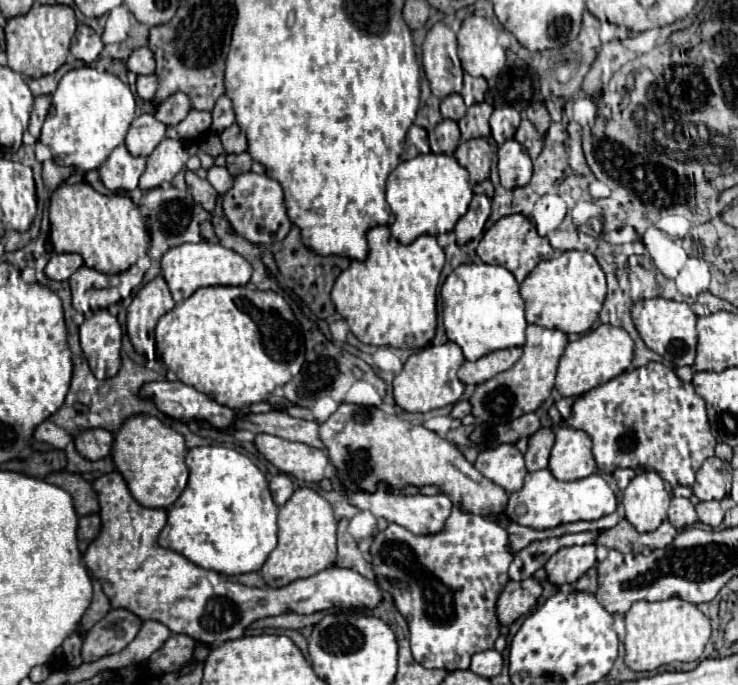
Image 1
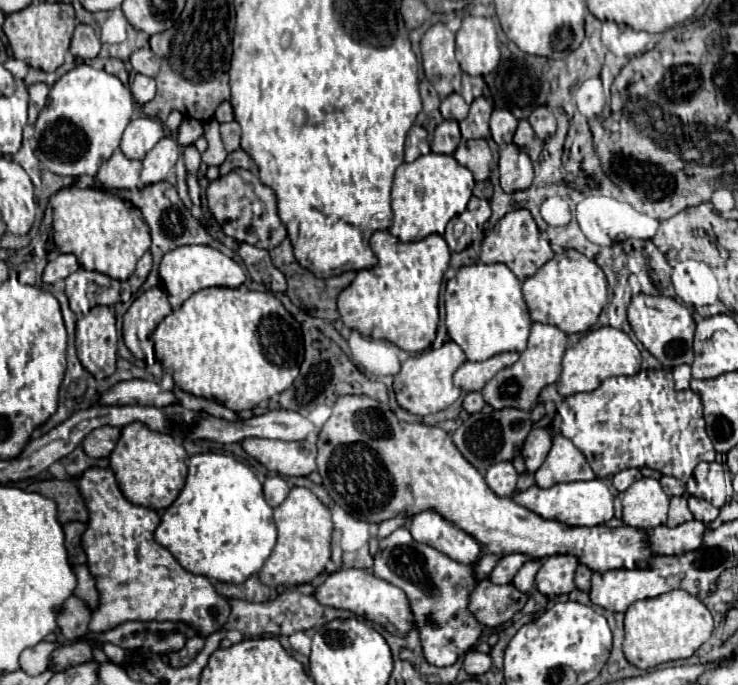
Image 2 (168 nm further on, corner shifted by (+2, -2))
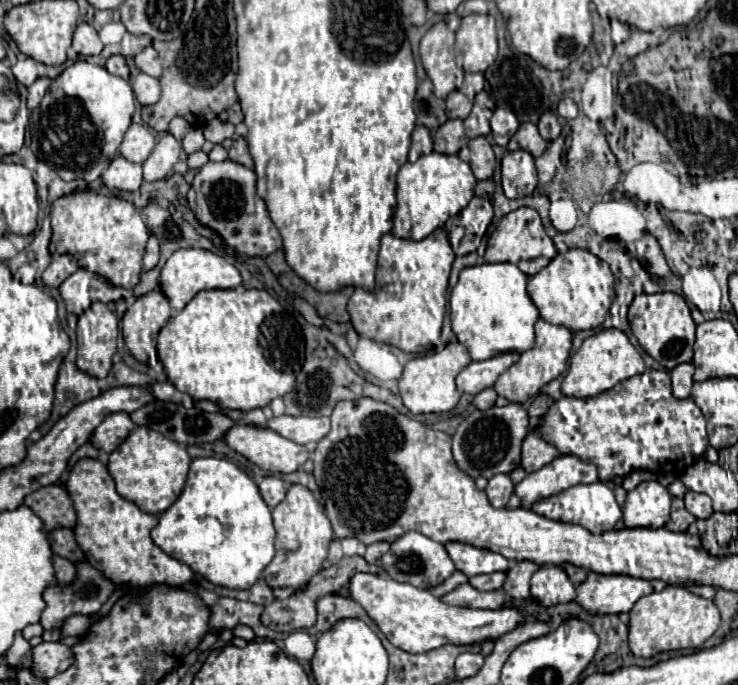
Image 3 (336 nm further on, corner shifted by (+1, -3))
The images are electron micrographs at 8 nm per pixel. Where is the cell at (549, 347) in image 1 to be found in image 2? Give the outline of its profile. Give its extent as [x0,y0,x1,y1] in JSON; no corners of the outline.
[483,323,567,411]

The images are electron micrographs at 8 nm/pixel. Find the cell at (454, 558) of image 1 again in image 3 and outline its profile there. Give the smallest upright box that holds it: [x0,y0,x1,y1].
[382,532,456,588]

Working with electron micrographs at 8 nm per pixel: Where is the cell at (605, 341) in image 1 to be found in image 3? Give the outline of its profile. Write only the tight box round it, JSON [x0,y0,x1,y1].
[562,328,646,396]

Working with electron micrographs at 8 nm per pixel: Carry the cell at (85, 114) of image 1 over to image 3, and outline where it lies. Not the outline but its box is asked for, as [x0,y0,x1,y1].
[30,60,136,182]

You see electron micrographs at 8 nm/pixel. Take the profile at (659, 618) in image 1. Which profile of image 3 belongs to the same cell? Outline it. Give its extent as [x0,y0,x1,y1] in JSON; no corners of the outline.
[630,586,720,658]

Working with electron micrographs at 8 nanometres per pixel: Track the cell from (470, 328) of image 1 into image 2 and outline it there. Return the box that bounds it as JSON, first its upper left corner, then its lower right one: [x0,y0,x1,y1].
[445,263,529,361]

